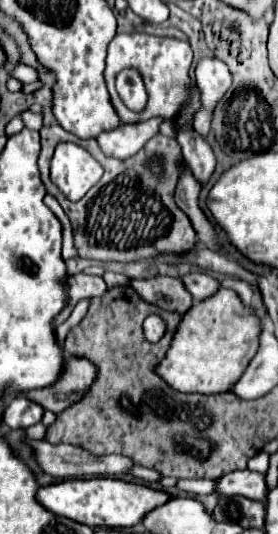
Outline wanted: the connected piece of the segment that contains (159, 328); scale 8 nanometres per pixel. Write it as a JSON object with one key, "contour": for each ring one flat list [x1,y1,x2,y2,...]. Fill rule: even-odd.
{"contour":[[157,315,147,317,142,327,145,339,149,343,157,343,157,341,163,337,163,333,165,333,165,323,163,323,161,317,157,317]]}

